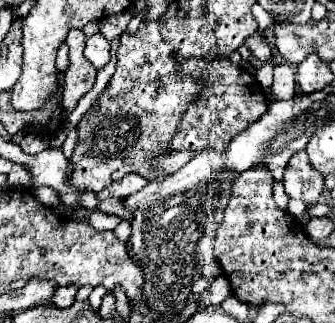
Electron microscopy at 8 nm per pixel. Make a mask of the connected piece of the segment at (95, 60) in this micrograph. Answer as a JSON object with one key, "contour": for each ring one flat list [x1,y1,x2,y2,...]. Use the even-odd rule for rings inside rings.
{"contour":[[97,32,93,36,87,36,87,42,85,42,85,58,95,66,95,68,101,68,109,62,109,42,107,38]]}

